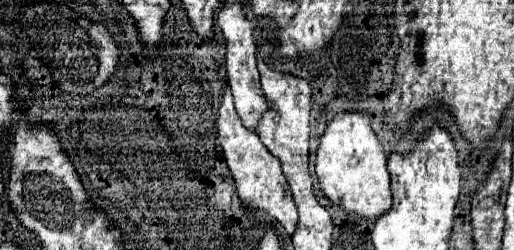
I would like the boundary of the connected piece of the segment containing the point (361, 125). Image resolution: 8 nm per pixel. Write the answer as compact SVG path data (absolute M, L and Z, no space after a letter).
M340 111L326 125L316 151L316 175L326 197L366 219L376 219L392 205L386 153L364 111Z

